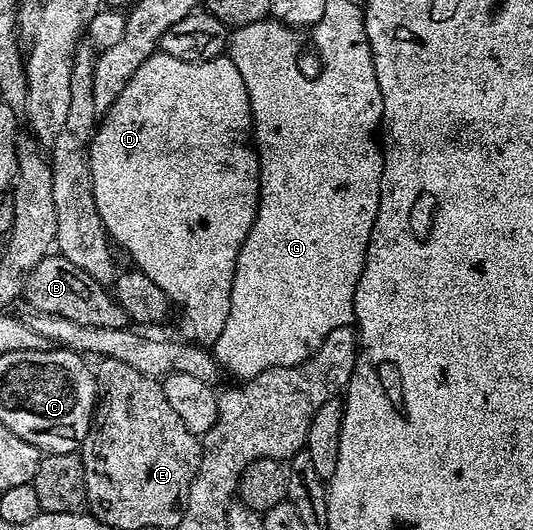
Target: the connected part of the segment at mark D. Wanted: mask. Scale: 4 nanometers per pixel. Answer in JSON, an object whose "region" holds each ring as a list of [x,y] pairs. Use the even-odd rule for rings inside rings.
{"region":[[[154,52],[147,61],[139,64],[135,76],[131,76],[131,80],[110,110],[104,111],[89,144],[89,167],[95,208],[105,226],[106,234],[116,245],[118,242],[129,253],[129,258],[133,261],[130,263],[136,269],[151,276],[151,280],[155,280],[155,284],[163,288],[163,292],[176,309],[178,306],[179,309],[185,310],[185,318],[193,329],[192,337],[200,345],[212,348],[215,340],[219,340],[223,324],[227,324],[227,316],[231,312],[231,284],[235,276],[239,248],[243,248],[243,240],[247,240],[247,232],[251,232],[251,224],[257,218],[257,198],[261,195],[261,161],[257,159],[257,147],[253,141],[253,113],[247,96],[247,84],[243,84],[239,68],[235,68],[235,64],[227,56],[212,58],[206,62],[188,62],[175,60],[175,56]]]}

